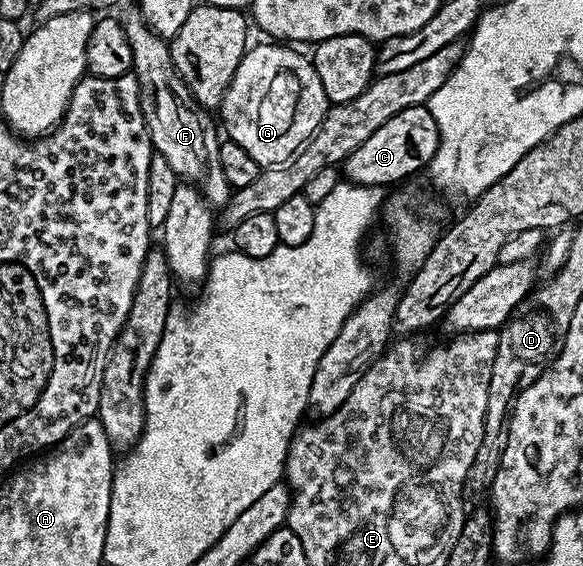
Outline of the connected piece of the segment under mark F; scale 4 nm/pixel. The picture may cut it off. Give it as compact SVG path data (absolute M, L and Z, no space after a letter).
M140 16L125 19L124 25L128 44L132 44L132 73L140 88L142 115L148 124L148 132L156 153L168 160L172 172L176 172L179 179L197 186L203 199L211 207L225 206L230 199L232 188L220 168L220 130L216 122L214 127L214 122L210 119L213 118L211 111L204 110L190 95L189 88L172 64L172 52L167 39L152 32L150 25Z

